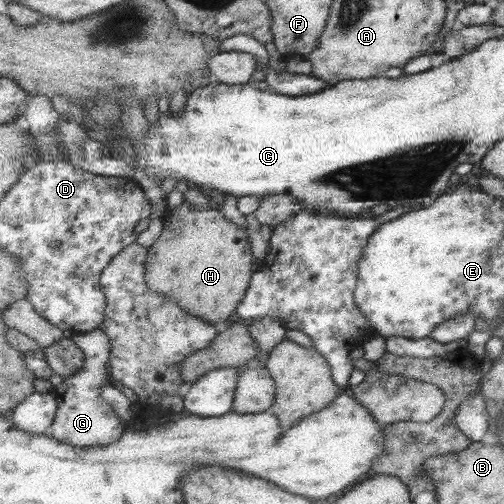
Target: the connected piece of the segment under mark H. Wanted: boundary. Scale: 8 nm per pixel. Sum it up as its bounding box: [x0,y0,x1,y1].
[146,200,256,326]

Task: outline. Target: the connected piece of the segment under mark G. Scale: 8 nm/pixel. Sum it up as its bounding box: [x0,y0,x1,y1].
[51,329,125,447]

